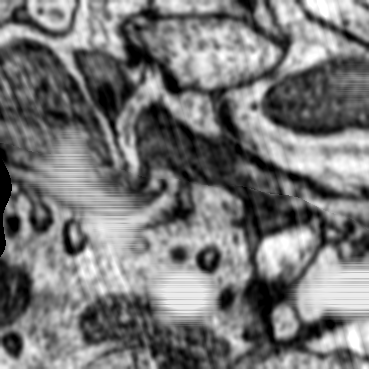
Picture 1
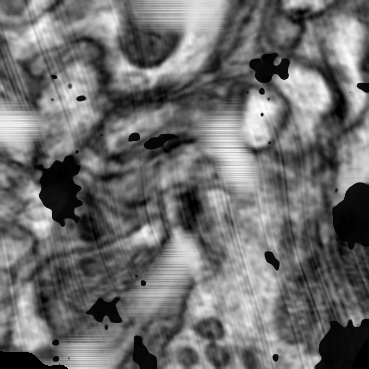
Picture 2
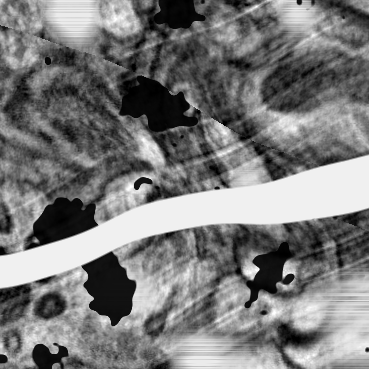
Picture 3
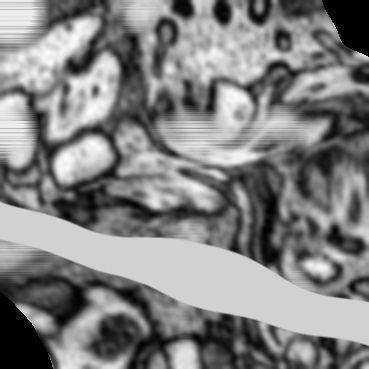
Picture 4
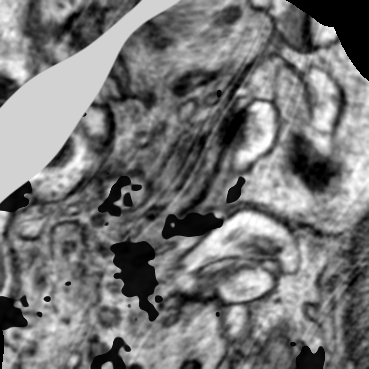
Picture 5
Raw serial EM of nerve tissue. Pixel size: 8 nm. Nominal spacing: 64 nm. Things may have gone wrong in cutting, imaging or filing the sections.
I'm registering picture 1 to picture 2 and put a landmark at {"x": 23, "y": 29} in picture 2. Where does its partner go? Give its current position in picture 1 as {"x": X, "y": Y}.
{"x": 283, "y": 1}

